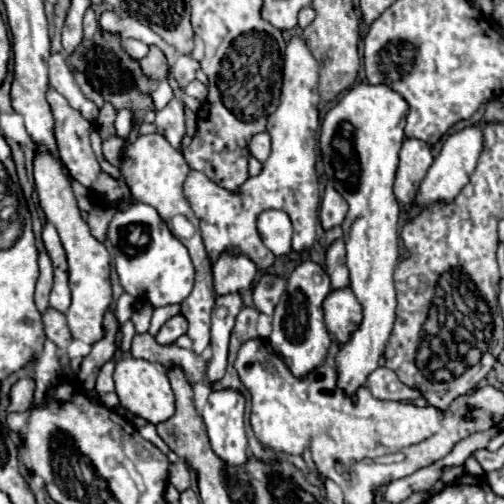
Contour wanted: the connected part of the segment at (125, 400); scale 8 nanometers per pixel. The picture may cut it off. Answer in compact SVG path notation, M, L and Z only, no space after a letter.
M128 356L116 364L114 382L116 382L116 394L120 398L120 404L126 410L130 410L134 416L144 418L150 424L160 424L174 414L174 392L170 388L166 372L160 366L148 360L136 360Z

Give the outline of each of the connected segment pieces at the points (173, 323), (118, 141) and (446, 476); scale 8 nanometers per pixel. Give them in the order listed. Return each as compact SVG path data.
M178 314L178 316L170 318L170 320L160 328L160 332L156 334L156 342L162 344L162 346L174 344L182 334L186 334L186 328L188 328L186 318L184 318L182 314Z
M108 136L102 144L104 156L112 166L120 166L122 162L122 150L124 150L124 140L118 136Z
M462 464L462 466L444 466L440 480L442 480L444 484L450 484L450 482L454 482L456 478L460 478L462 474L464 474L464 464Z

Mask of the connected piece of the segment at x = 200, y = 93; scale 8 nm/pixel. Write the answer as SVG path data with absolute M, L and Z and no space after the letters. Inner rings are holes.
M192 80L188 86L186 86L186 94L188 96L194 96L194 98L198 98L198 100L206 100L206 94L208 94L208 88L202 84L202 82L198 82L198 80Z

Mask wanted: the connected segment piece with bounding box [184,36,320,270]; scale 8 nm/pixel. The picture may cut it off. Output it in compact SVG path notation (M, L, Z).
M294 36L284 51L284 72L282 72L282 92L280 104L274 114L268 118L268 134L272 138L272 152L262 164L262 172L254 178L248 178L238 192L230 192L206 178L206 174L190 170L184 182L184 194L200 220L200 232L210 264L214 264L222 254L232 252L238 256L250 258L258 270L268 270L275 261L274 254L258 242L256 236L256 218L266 208L286 208L294 233L292 249L302 252L316 240L318 224L318 176L316 176L316 152L314 152L314 134L320 126L318 120L318 62L306 48L300 36Z

